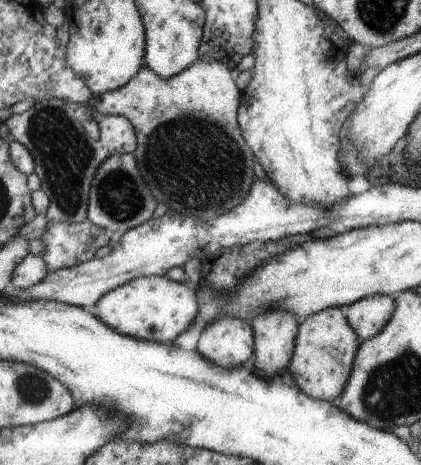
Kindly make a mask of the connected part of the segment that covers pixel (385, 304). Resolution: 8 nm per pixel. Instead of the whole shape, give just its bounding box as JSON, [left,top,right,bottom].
[347,291,399,342]

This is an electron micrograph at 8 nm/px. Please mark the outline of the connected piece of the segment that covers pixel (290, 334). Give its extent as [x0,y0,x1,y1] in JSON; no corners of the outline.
[251,309,300,377]

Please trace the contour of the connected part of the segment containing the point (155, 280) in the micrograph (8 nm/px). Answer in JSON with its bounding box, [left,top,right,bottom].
[95,276,200,344]

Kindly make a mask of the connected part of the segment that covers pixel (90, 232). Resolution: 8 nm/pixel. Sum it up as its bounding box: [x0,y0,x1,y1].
[41,218,114,271]

